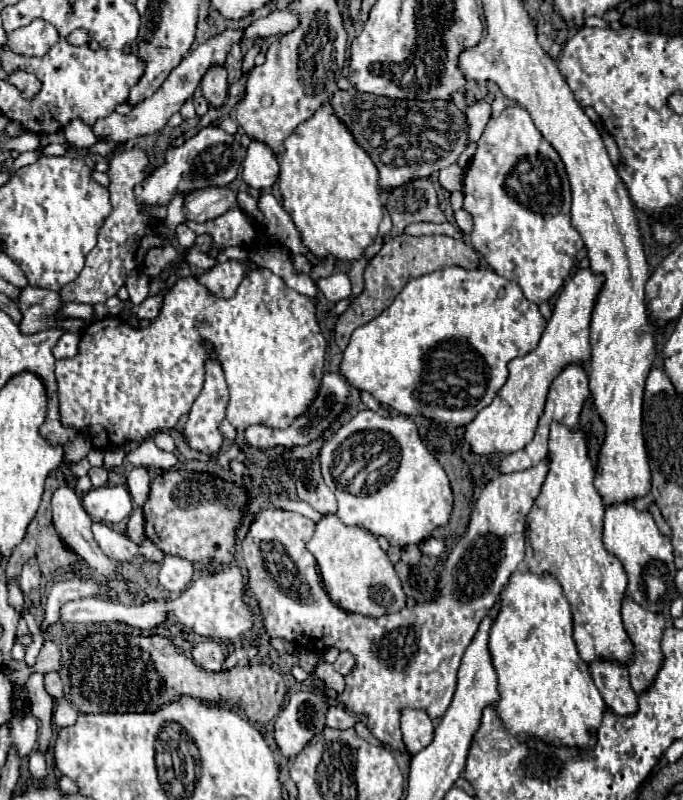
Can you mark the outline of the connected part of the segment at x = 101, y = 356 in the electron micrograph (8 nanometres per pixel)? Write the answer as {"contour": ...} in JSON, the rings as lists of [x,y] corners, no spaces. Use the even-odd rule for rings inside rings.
{"contour":[[[264,268],[250,270],[244,276],[244,280],[240,282],[236,294],[230,300],[216,298],[214,294],[210,294],[206,290],[206,286],[198,282],[196,276],[184,276],[184,278],[178,278],[166,290],[164,300],[162,300],[162,306],[160,306],[160,314],[158,314],[156,320],[150,322],[148,328],[132,328],[128,322],[124,322],[118,316],[104,318],[104,320],[96,320],[96,322],[92,322],[92,324],[88,324],[84,328],[78,356],[74,356],[70,360],[58,360],[56,362],[60,420],[62,420],[62,426],[64,428],[72,428],[76,432],[88,434],[90,440],[92,440],[92,446],[98,448],[98,450],[108,450],[112,446],[124,446],[128,442],[144,442],[154,432],[172,430],[178,424],[178,420],[190,412],[190,408],[192,408],[194,400],[198,398],[198,394],[202,390],[202,384],[204,384],[204,366],[206,366],[208,360],[216,360],[216,362],[220,362],[220,366],[222,366],[222,370],[226,374],[226,384],[230,388],[228,422],[238,432],[244,432],[252,424],[262,424],[262,426],[270,426],[270,428],[288,428],[292,424],[292,420],[306,410],[306,406],[310,404],[310,400],[314,398],[314,392],[318,390],[318,380],[322,378],[322,370],[324,370],[324,354],[326,354],[326,338],[322,336],[322,330],[318,326],[318,318],[316,318],[316,312],[314,312],[314,304],[306,296],[302,296],[296,290],[288,288],[284,284],[284,280],[278,278],[278,276],[274,276],[270,270],[264,270]]]}

